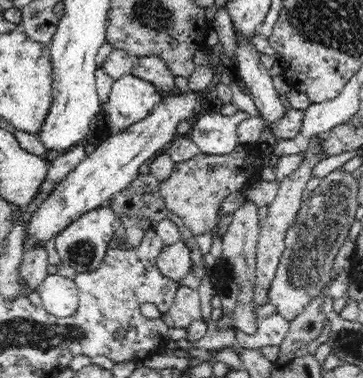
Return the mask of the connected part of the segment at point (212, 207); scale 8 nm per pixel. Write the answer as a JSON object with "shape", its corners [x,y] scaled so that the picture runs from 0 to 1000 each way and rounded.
{"shape":[[[653,381],[647,394],[620,410],[576,410],[548,407],[499,431],[482,431],[477,458],[460,471],[460,479],[441,481],[438,500],[460,548],[479,558],[493,571],[510,598],[521,603],[529,616],[543,622],[565,622],[565,616],[584,616],[606,577],[609,537],[636,516],[636,511],[667,511],[691,484],[713,474],[713,458],[722,444],[697,450],[694,442],[680,444],[680,434],[700,415],[686,415],[678,399],[702,399],[686,394],[680,381]]]}

